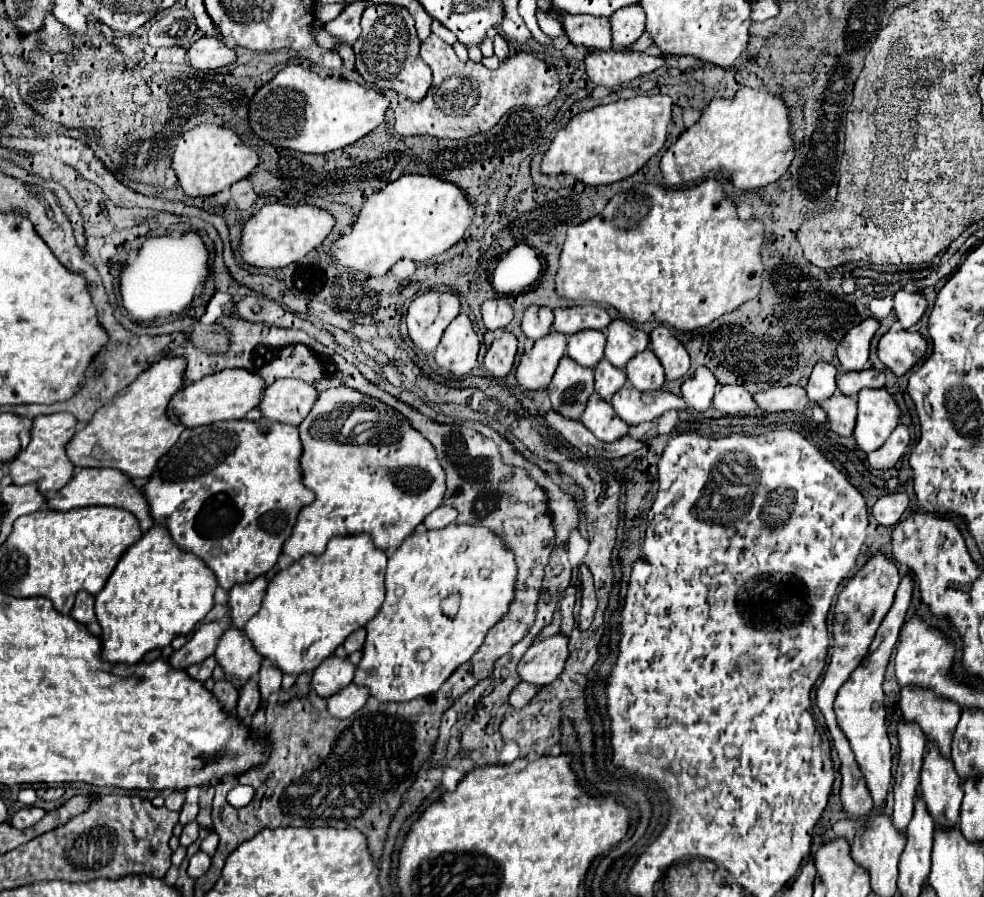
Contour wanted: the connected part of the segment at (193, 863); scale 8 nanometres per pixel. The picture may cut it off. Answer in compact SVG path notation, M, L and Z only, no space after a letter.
M198 851L196 855L192 855L192 857L190 857L188 875L190 875L190 877L194 877L194 879L202 877L202 875L204 875L204 873L210 869L210 863L212 863L210 855L206 855L204 851Z

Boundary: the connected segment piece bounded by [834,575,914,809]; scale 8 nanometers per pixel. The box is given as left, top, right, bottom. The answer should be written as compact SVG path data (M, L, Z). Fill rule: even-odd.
M910 575L902 577L900 587L896 591L894 603L888 611L888 615L884 617L878 635L874 637L874 643L870 645L868 657L854 669L854 675L850 675L850 679L840 687L836 703L834 703L834 711L838 717L838 725L840 729L846 733L846 737L850 739L850 747L856 755L856 761L860 765L860 771L866 779L866 785L872 793L874 799L874 807L880 809L886 801L886 793L890 787L890 779L892 779L892 753L890 753L890 741L888 741L888 731L886 731L886 711L884 711L884 693L882 693L882 683L884 683L884 671L888 665L888 657L898 641L898 633L906 621L906 611L910 607L910 599L912 599L912 589L914 589L914 581Z

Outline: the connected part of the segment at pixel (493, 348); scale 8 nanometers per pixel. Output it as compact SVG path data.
M504 331L498 339L494 339L494 343L490 345L486 357L484 357L484 367L486 371L496 377L502 379L510 373L512 365L514 365L514 357L518 351L518 339L516 335Z

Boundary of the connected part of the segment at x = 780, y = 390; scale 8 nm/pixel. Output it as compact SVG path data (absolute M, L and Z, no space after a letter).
M786 385L786 387L768 387L766 391L758 391L754 395L754 401L764 411L796 411L804 413L810 405L806 399L806 391L798 385Z

